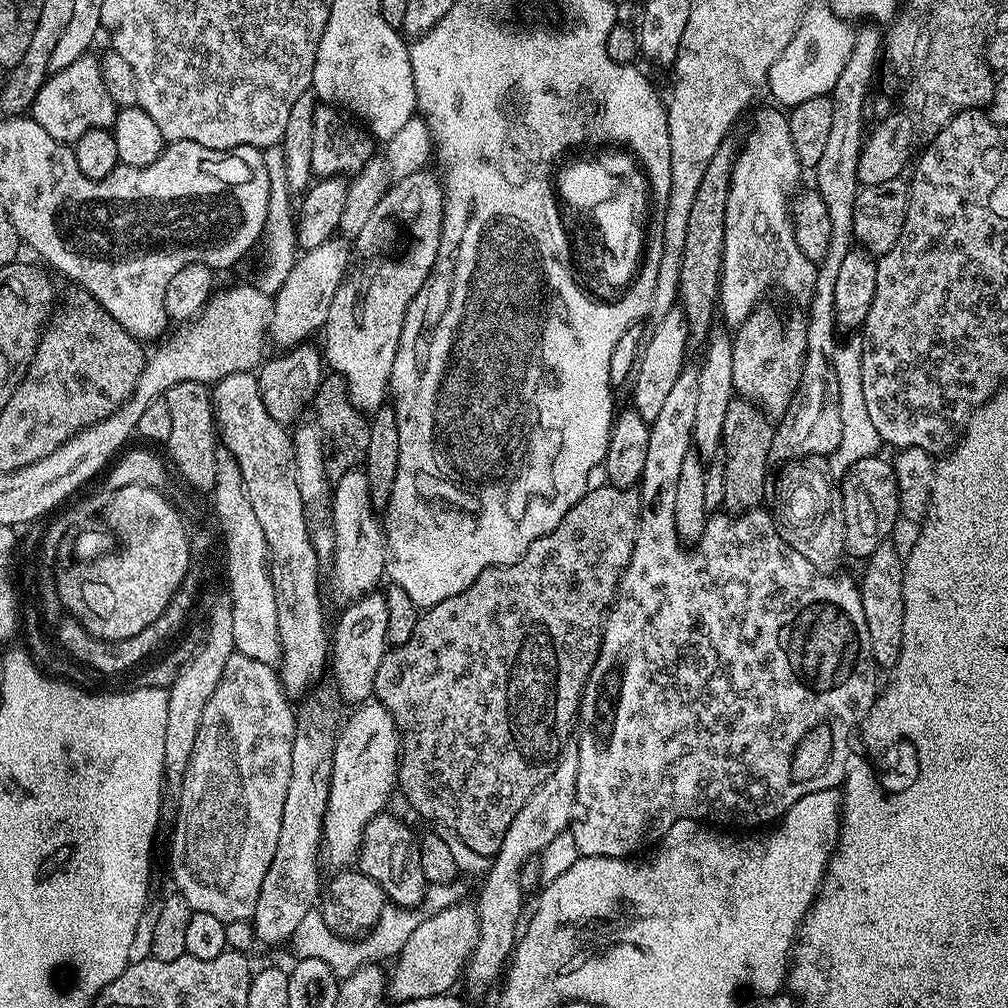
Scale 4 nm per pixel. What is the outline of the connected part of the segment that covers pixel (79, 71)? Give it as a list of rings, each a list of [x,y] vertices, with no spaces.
[[[85,54],[70,66],[53,71],[45,80],[34,98],[30,115],[32,119],[50,134],[50,138],[60,141],[61,144],[75,145],[82,134],[91,128],[111,129],[116,120],[118,106],[110,98],[106,90],[106,82],[102,82],[102,70],[99,59],[95,55]]]

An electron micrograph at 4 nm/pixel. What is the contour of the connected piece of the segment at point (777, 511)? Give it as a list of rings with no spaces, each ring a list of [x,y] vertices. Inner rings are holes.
[[[810,455],[810,456],[803,456],[801,458],[795,458],[784,465],[777,471],[777,474],[775,475],[773,484],[772,484],[772,491],[774,490],[774,496],[770,498],[770,504],[772,500],[772,506],[770,505],[770,512],[774,518],[774,522],[777,526],[777,530],[784,538],[784,540],[787,542],[788,545],[791,546],[792,549],[798,550],[800,554],[804,558],[806,558],[815,568],[819,569],[821,572],[827,572],[831,573],[832,571],[835,571],[834,569],[840,558],[845,555],[845,510],[842,506],[842,496],[841,496],[841,490],[839,487],[839,483],[836,481],[836,476],[834,473],[834,470],[831,466],[831,463],[829,462],[829,459],[822,455]]]

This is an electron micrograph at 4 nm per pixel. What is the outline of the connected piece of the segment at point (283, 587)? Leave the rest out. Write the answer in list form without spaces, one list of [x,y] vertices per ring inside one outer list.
[[[255,371],[226,374],[226,378],[216,381],[211,394],[219,439],[240,467],[244,492],[250,498],[250,506],[254,506],[254,514],[262,525],[262,534],[266,536],[268,562],[272,569],[274,594],[278,602],[278,638],[282,642],[278,675],[285,692],[289,697],[296,698],[299,692],[306,691],[323,672],[325,674],[329,667],[330,628],[329,625],[324,625],[324,604],[320,601],[322,562],[312,546],[310,525],[302,506],[302,494],[298,490],[292,432],[285,425],[270,418],[266,404],[262,402],[262,390]]]

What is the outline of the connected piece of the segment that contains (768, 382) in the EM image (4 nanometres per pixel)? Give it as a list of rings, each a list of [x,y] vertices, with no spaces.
[[[756,307],[739,324],[732,336],[733,393],[750,401],[769,417],[781,417],[799,388],[806,353],[807,330],[801,317],[799,320],[798,317],[792,316],[788,321],[784,321],[774,309]]]

